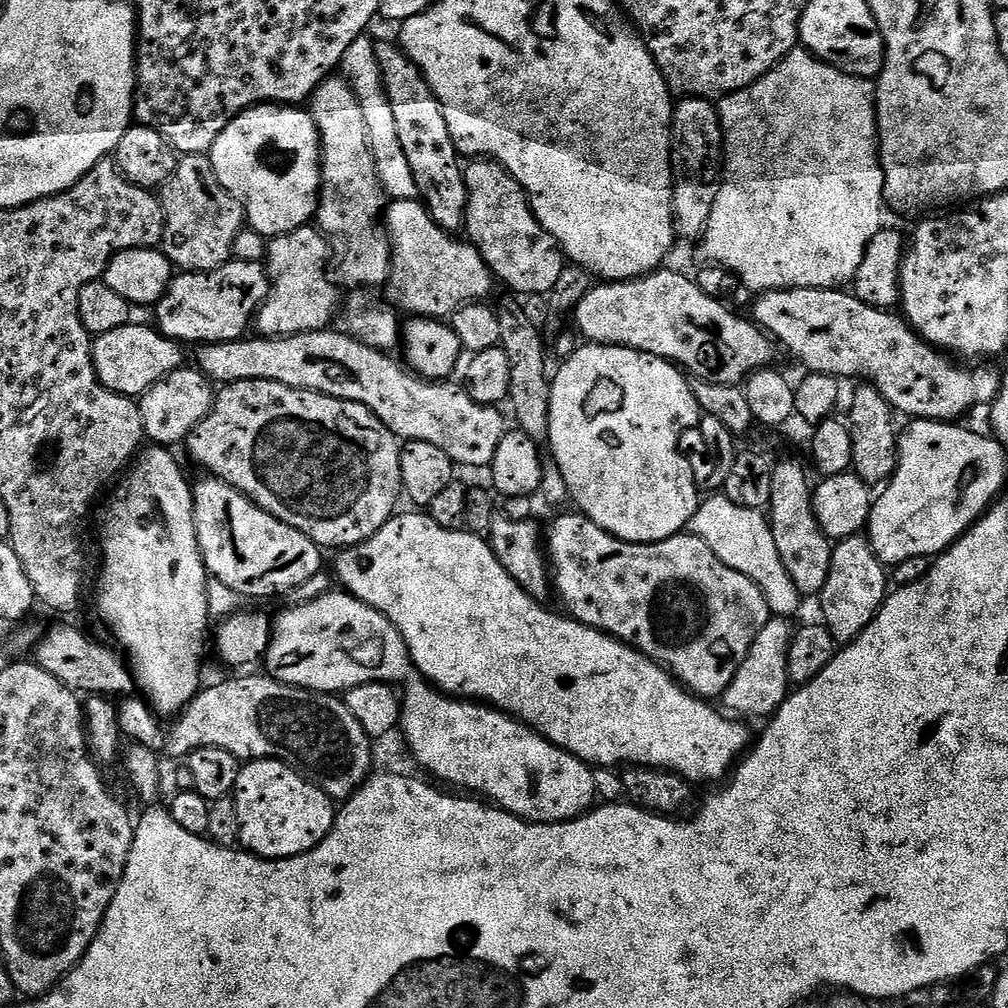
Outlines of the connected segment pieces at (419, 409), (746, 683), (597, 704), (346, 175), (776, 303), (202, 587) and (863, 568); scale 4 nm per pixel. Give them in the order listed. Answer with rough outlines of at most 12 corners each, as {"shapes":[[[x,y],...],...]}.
{"shapes":[[[345,331],[195,349],[213,385],[358,402],[397,440],[487,469],[499,407]],[[770,618],[724,691],[736,718],[771,717],[790,695],[794,628]],[[393,515],[337,555],[415,671],[583,764],[720,779],[747,723]],[[348,80],[310,100],[318,227],[348,247],[346,283],[392,271],[386,193]],[[783,288],[755,323],[901,417],[956,422],[1002,376],[851,291]],[[152,446],[100,524],[96,612],[152,711],[202,691],[193,485]],[[865,535],[839,541],[818,597],[837,645],[864,632],[888,597]]]}

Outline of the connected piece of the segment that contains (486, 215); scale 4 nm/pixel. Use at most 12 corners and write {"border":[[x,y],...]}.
{"border":[[491,158],[464,168],[467,239],[521,297],[566,267],[524,187]]}

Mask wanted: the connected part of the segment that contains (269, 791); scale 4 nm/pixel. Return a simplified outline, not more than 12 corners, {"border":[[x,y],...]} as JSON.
{"border":[[281,760],[238,774],[240,844],[265,860],[318,846],[337,809]]}

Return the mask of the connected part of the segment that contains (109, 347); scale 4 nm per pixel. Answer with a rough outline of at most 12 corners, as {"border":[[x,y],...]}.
{"border":[[139,322],[92,341],[104,387],[133,398],[185,367],[181,341]]}

